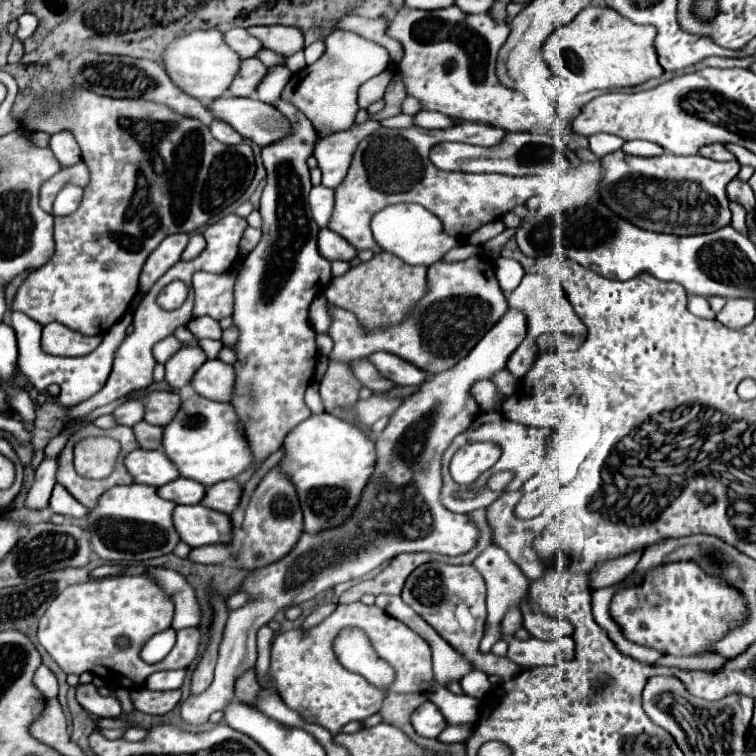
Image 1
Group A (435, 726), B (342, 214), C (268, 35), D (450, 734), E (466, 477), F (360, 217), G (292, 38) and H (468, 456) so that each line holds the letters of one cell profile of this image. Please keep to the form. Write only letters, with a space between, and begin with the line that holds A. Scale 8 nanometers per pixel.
A
B F
C G
D
E H

